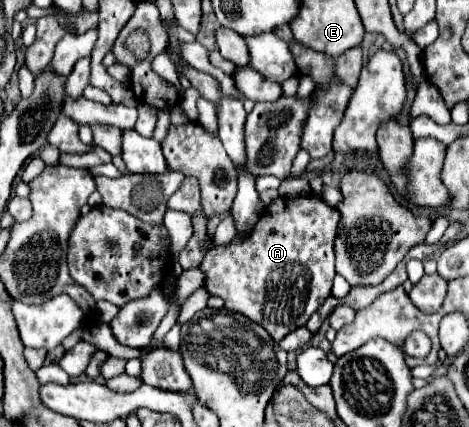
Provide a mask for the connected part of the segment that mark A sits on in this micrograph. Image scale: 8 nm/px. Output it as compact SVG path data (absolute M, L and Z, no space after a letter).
M316 176L310 180L314 190L312 196L302 198L276 198L266 206L266 212L252 228L248 238L240 238L238 234L232 242L218 246L214 238L208 236L208 254L204 254L204 262L200 262L200 270L204 272L204 290L210 296L220 296L226 302L226 308L232 312L240 312L248 316L252 322L260 324L268 330L274 342L280 342L286 334L306 324L306 320L322 306L322 302L330 296L334 272L334 238L340 222L340 214L336 208L328 206L320 198L322 178Z

